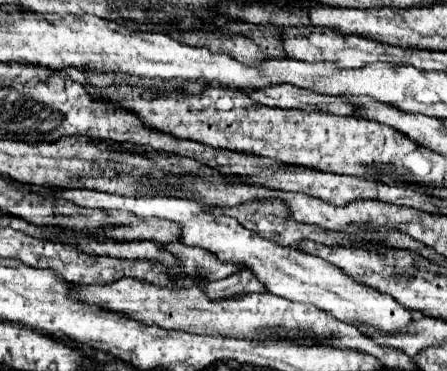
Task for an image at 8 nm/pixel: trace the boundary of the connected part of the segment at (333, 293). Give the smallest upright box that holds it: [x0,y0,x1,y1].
[57,189,413,333]

